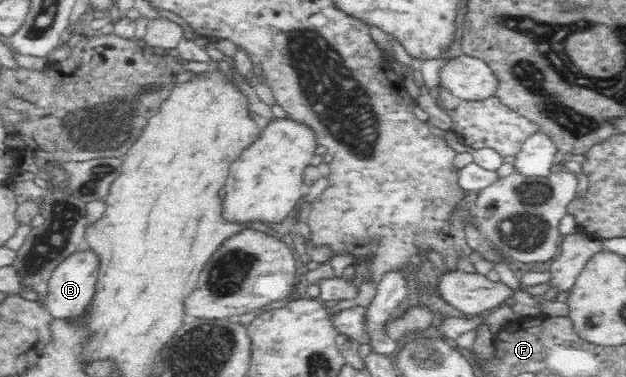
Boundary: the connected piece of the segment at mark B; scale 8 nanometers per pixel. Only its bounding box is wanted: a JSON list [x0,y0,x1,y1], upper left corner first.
[45,247,99,318]

